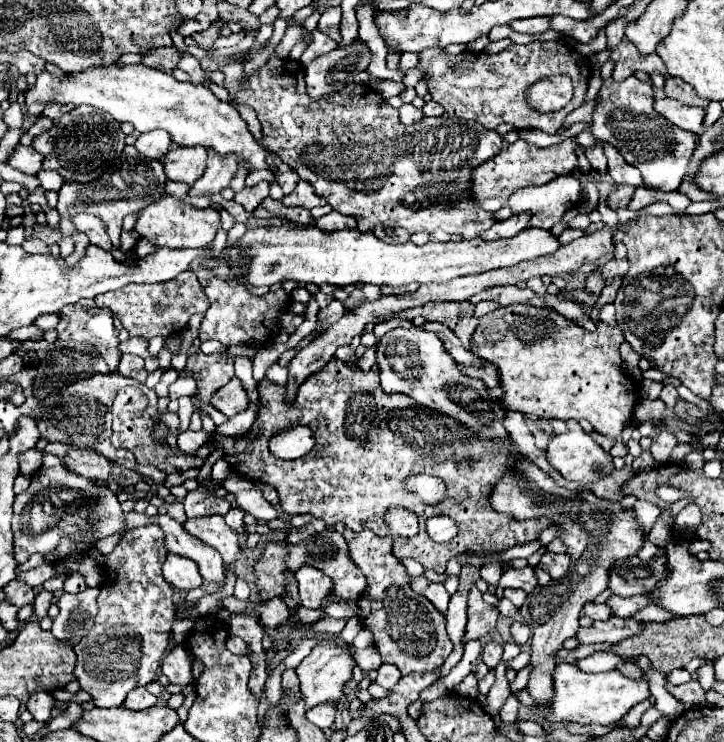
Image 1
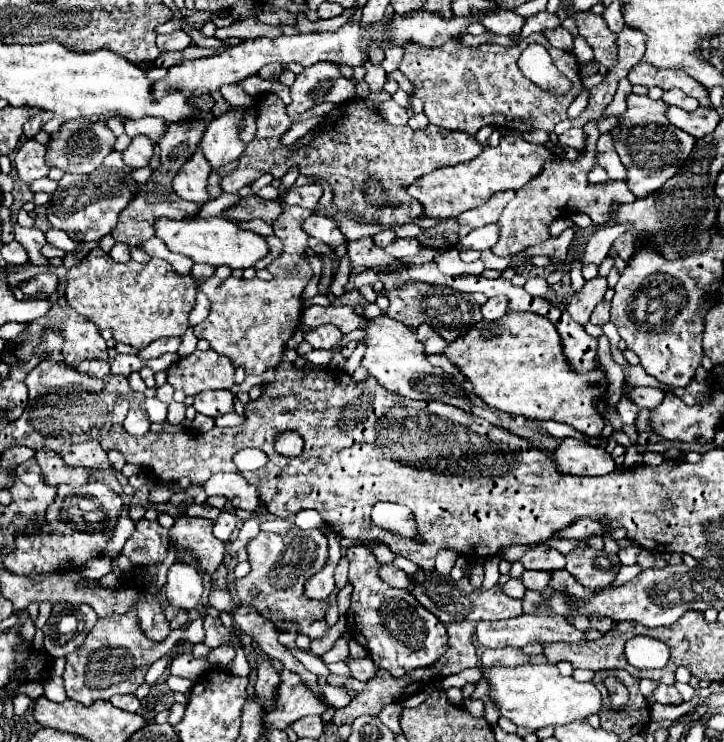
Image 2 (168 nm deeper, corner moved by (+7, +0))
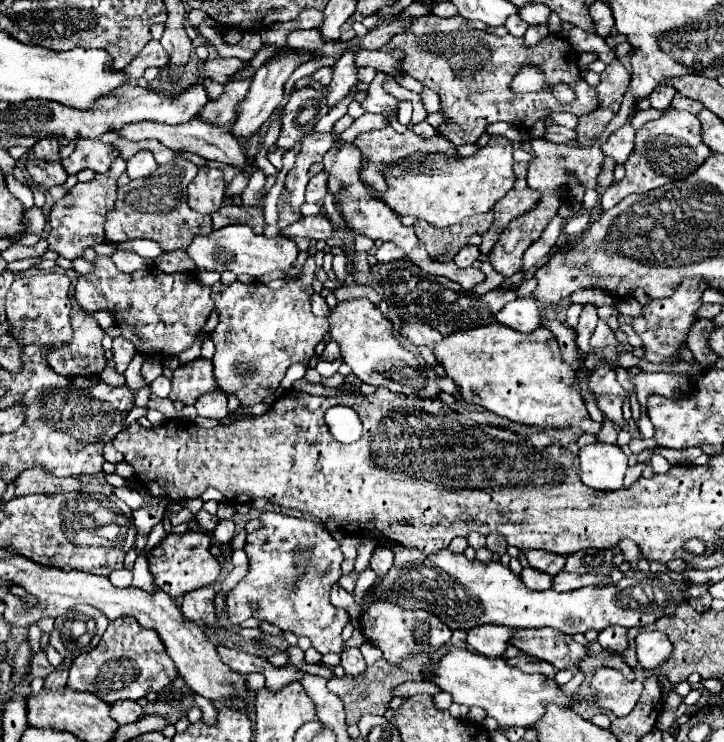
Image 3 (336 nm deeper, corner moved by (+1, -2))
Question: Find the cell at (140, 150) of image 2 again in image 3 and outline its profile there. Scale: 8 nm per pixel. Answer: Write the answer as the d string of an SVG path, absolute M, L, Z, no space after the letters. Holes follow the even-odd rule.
M142 150L142 152L138 152L136 156L132 156L132 158L128 160L126 172L128 172L130 180L136 180L136 178L146 178L146 176L150 176L156 168L158 168L158 164L156 164L154 156L152 156L148 150Z

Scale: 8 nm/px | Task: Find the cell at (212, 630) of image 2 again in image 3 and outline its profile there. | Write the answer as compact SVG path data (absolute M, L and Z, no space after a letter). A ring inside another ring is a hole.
M212 586L198 588L198 590L184 594L184 598L182 598L184 616L198 624L206 624L206 626L216 624L218 618L216 618L216 610L214 610L214 596L216 596L216 592Z

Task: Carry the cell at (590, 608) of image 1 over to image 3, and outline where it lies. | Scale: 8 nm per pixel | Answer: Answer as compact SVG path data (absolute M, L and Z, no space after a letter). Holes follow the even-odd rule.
M610 626L606 630L600 632L598 642L604 648L610 648L614 652L624 652L628 648L628 636L626 636L626 628L622 626Z

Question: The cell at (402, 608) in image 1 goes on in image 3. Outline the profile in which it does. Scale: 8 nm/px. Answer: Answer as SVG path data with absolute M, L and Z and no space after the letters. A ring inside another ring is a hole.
M374 600L366 608L366 614L362 616L362 634L384 652L384 658L390 664L398 664L404 656L412 652L428 652L428 650L440 648L450 640L452 630L446 628L446 624L430 612L424 612L424 610L410 612L386 600Z

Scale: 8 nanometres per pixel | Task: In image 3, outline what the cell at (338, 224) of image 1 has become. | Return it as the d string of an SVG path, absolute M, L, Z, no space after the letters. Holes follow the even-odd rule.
M318 214L318 216L302 216L294 224L282 228L280 234L284 238L300 236L300 238L310 238L310 240L328 240L330 236L334 236L334 230L330 222L322 214Z

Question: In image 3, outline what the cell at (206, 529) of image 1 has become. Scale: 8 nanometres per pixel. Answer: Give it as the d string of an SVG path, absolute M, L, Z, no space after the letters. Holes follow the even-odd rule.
M186 532L186 534L168 534L158 546L154 546L146 558L150 566L150 574L154 576L154 582L162 592L166 592L170 598L180 598L186 592L192 592L194 588L202 588L208 584L214 584L220 574L218 560L210 554L210 536L204 532Z

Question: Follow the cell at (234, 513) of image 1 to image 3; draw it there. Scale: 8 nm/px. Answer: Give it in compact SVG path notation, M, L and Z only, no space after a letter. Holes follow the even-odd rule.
M220 520L212 534L214 534L214 540L216 540L220 546L230 544L230 540L232 540L232 536L234 536L234 520Z

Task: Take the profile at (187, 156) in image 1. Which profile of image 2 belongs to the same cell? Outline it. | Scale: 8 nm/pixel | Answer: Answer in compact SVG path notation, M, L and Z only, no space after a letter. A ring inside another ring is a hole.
M196 150L196 154L192 154L192 158L188 158L188 162L176 172L172 186L174 186L176 194L184 200L206 202L208 200L206 184L208 184L210 172L212 170L210 170L210 164L206 162L204 154L200 150Z

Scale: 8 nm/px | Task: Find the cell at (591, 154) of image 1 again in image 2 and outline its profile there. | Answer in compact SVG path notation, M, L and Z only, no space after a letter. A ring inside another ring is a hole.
M570 128L570 130L566 130L564 134L558 136L558 140L564 146L570 146L570 148L578 150L580 154L586 150L586 146L584 146L584 130L582 128Z

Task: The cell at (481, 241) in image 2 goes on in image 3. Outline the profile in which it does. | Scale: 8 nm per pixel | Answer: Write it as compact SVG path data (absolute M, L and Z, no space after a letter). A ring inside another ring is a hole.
M464 246L464 248L454 256L454 262L456 262L458 268L468 268L468 266L472 266L472 262L474 262L478 256L480 256L480 252L478 252L476 246Z

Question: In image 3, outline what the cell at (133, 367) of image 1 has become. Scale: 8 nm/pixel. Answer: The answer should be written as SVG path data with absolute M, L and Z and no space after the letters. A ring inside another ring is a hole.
M114 338L114 342L112 342L112 358L114 358L114 364L116 364L118 372L124 372L128 368L134 354L136 354L136 348L134 348L134 344L130 344L130 340Z

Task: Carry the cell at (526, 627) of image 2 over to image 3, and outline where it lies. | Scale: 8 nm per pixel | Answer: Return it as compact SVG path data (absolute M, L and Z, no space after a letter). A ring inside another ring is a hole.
M478 626L470 628L466 636L466 644L476 650L482 656L498 658L506 652L506 646L510 644L514 630L502 628L502 626Z

